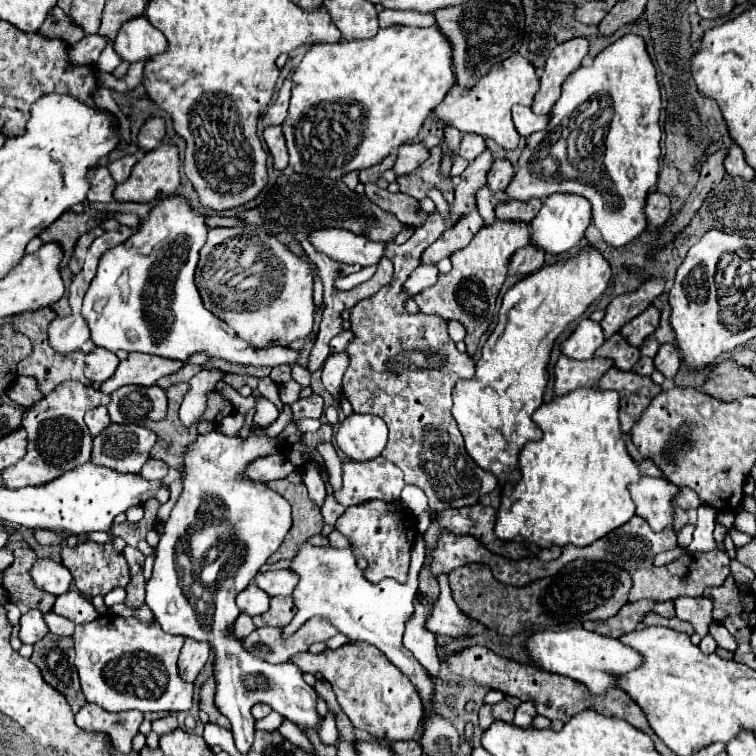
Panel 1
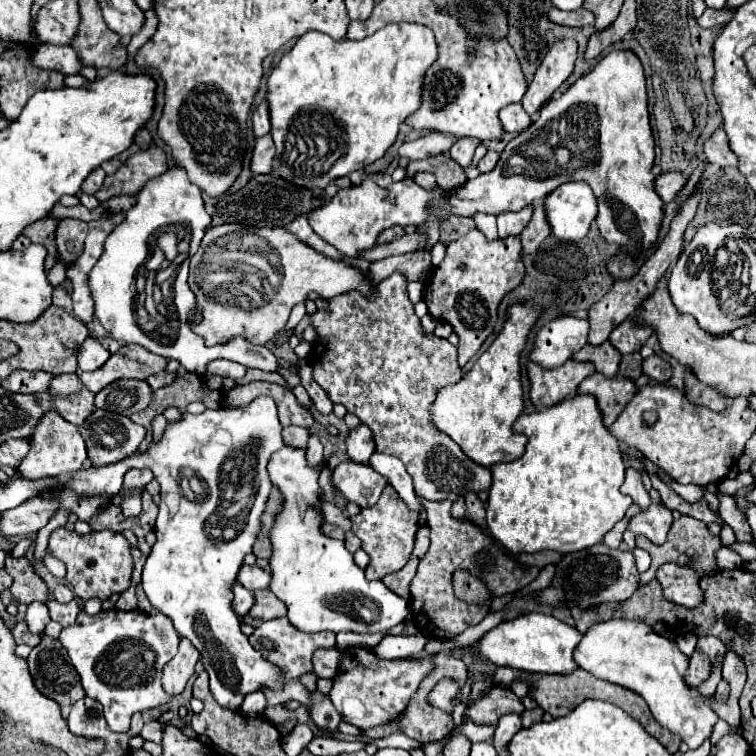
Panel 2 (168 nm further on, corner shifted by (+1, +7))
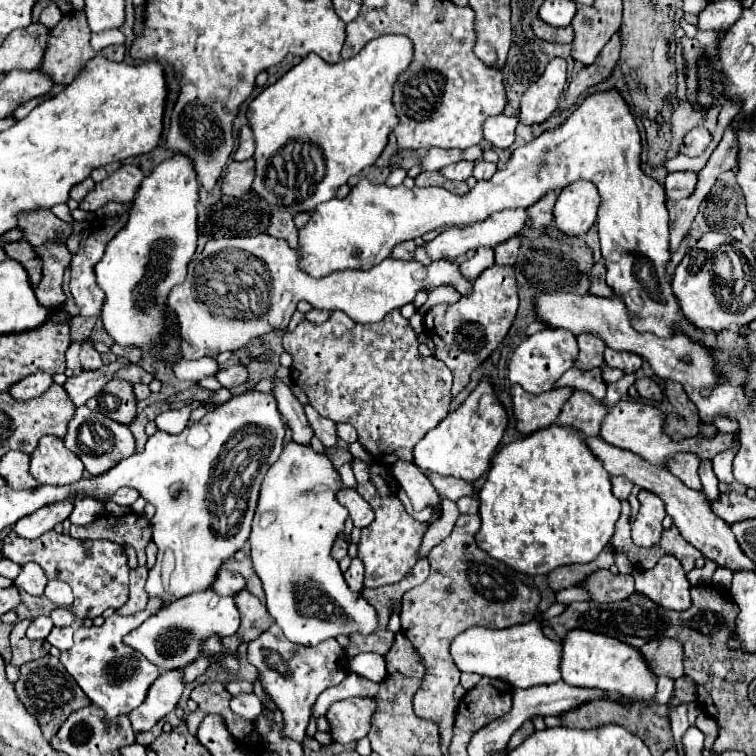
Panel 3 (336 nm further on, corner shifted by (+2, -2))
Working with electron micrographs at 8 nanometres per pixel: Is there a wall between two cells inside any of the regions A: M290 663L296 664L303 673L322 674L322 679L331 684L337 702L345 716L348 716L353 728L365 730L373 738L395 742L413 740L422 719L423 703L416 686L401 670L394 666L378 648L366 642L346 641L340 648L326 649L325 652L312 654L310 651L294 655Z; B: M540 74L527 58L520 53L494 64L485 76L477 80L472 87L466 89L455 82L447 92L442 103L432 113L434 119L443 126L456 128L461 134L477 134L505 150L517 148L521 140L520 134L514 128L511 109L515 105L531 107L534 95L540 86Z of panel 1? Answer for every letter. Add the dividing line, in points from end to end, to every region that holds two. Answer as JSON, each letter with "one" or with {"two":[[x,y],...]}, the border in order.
{"A":"one","B":"one"}

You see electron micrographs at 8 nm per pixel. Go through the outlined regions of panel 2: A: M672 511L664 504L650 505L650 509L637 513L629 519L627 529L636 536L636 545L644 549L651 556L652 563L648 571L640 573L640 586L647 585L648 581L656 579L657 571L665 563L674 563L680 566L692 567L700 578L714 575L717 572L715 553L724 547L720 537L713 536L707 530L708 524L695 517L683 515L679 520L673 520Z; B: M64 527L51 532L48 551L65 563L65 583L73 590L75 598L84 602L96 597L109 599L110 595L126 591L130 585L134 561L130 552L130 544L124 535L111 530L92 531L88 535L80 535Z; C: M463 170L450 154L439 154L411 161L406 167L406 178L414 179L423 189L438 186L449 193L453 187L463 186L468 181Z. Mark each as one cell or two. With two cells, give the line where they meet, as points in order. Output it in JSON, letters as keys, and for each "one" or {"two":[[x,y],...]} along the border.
{"A":{"two":[[674,521],[671,524],[666,539],[661,543],[654,543],[644,535],[636,536]]},"B":"one","C":{"two":[[413,178],[421,170],[428,171],[436,179],[435,183],[437,185]]}}

